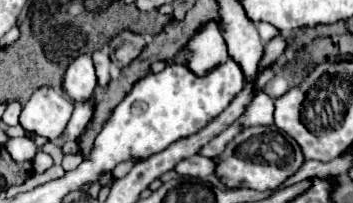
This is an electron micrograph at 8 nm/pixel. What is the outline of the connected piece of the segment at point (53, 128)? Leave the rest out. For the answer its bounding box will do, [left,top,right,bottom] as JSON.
[19,86,73,140]

